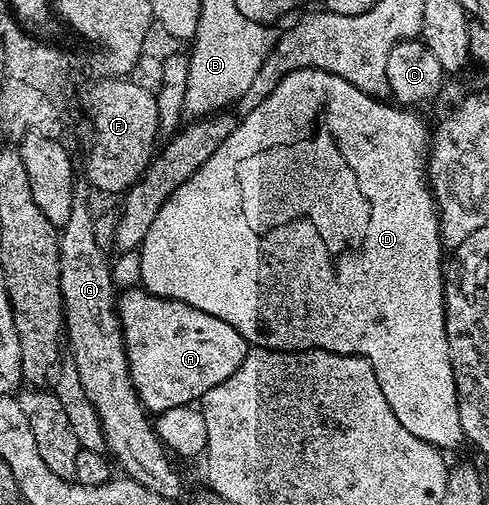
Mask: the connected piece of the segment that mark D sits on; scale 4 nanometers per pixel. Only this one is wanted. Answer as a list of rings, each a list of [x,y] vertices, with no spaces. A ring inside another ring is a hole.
[[[301,68],[283,76],[276,90],[272,90],[272,94],[268,94],[268,98],[252,110],[252,114],[239,119],[232,134],[216,146],[212,158],[208,158],[208,162],[204,162],[204,166],[200,166],[188,182],[180,185],[166,199],[140,245],[140,284],[154,296],[182,300],[188,306],[196,306],[196,310],[204,310],[204,314],[212,314],[228,322],[228,326],[235,328],[246,339],[247,345],[256,348],[275,348],[277,352],[321,350],[341,356],[362,356],[372,366],[376,382],[380,382],[380,390],[384,390],[384,398],[388,398],[388,406],[392,406],[392,414],[400,418],[400,426],[433,448],[447,450],[463,443],[464,437],[452,362],[448,358],[442,235],[438,229],[434,194],[426,179],[428,130],[426,134],[426,124],[414,113],[417,111],[386,103],[390,102],[364,94],[356,90],[352,82],[344,82],[344,78],[319,68]]]

